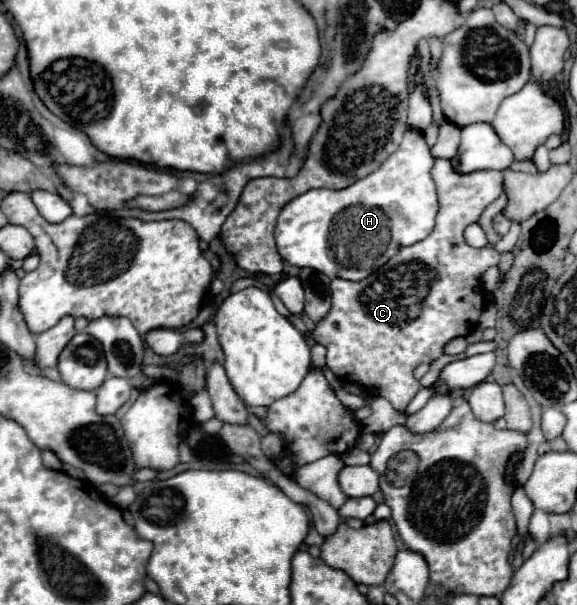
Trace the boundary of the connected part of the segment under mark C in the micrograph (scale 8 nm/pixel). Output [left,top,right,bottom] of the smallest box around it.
[311,160,503,410]

